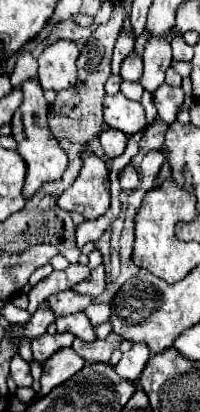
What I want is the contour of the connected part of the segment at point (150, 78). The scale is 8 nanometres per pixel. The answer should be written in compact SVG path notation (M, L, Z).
M170 30L166 36L150 36L146 42L142 60L144 60L144 74L140 84L154 92L158 86L164 84L164 72L172 64L172 48L170 42L180 34L180 30Z

